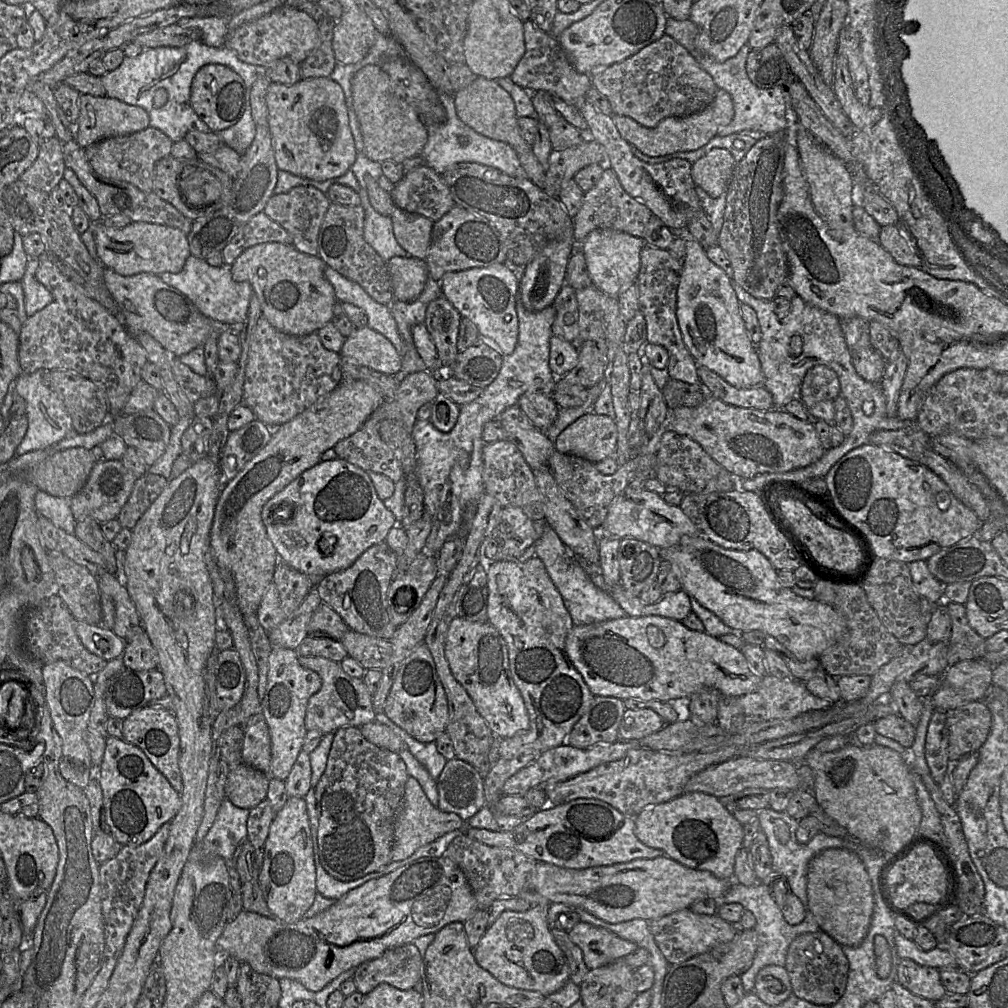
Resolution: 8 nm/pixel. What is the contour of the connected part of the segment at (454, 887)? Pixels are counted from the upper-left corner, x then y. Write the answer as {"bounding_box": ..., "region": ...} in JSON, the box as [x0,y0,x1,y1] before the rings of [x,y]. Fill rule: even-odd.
{"bounding_box":[215,858,477,992],"region":[[[419,858],[349,891],[314,917],[294,923],[285,923],[242,910],[233,921],[226,924],[216,942],[215,968],[223,966],[224,960],[232,956],[240,963],[249,964],[257,973],[276,979],[296,980],[309,991],[319,992],[341,973],[376,959],[390,949],[413,943],[418,937],[436,934],[450,923],[464,923],[477,910],[476,899],[464,874],[450,858]]]}

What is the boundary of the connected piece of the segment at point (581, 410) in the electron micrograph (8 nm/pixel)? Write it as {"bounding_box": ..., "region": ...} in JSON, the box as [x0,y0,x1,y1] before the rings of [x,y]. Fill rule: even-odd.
{"bounding_box":[545,364,612,442],"region":[[[609,364],[608,366],[606,366],[606,369],[604,371],[604,378],[593,387],[588,388],[588,397],[587,400],[583,403],[583,405],[574,408],[558,409],[558,414],[555,421],[545,432],[546,436],[549,438],[550,441],[554,442],[558,435],[565,428],[567,428],[570,424],[572,424],[581,416],[587,413],[593,413],[594,403],[602,392],[603,388],[606,386],[606,384],[610,382],[611,372],[612,364]]]}

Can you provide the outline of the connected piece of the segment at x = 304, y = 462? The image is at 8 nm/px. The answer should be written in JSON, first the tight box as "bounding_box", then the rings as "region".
{"bounding_box":[209,380,382,616],"region":[[[341,380],[338,387],[313,406],[272,429],[267,445],[223,486],[215,506],[209,544],[219,567],[228,569],[233,576],[243,616],[257,613],[280,560],[261,518],[264,504],[305,470],[319,463],[326,450],[361,429],[382,402],[382,394],[367,382]]]}

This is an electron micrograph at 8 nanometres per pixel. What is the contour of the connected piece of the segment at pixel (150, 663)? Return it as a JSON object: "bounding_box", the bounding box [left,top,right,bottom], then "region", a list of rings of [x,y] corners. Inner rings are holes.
{"bounding_box":[122,629,158,671],"region":[[[143,629],[132,640],[124,640],[122,661],[125,667],[142,671],[158,668],[158,654]]]}

